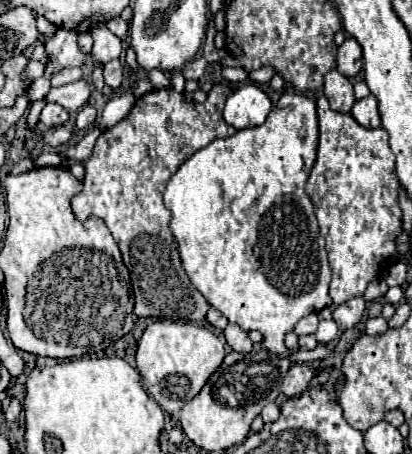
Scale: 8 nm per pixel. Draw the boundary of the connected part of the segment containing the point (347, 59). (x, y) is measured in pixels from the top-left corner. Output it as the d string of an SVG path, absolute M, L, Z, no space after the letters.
M347 38L337 50L337 70L347 78L355 78L361 68L363 68L361 46L355 38Z

